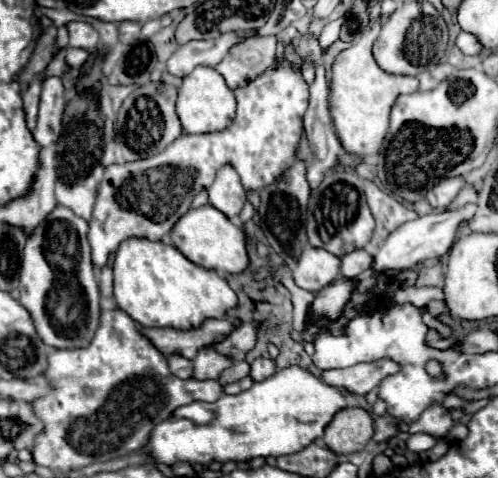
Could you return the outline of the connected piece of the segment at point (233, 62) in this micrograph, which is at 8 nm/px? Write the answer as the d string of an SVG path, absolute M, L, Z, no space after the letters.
M253 33L243 39L239 45L233 45L225 59L215 65L215 69L223 75L229 89L243 87L247 81L261 75L275 61L275 35L259 35Z

